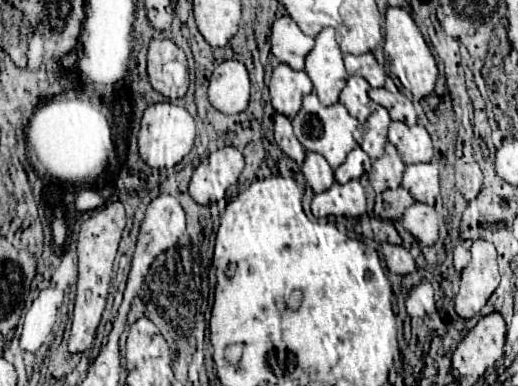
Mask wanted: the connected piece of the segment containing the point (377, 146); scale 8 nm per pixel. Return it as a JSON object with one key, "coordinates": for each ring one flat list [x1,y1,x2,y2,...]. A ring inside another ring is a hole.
{"coordinates":[[378,106,376,112,364,122,364,142,362,142,361,148,372,160,376,160,384,154,390,122,392,120,388,116,388,110,382,106]]}

